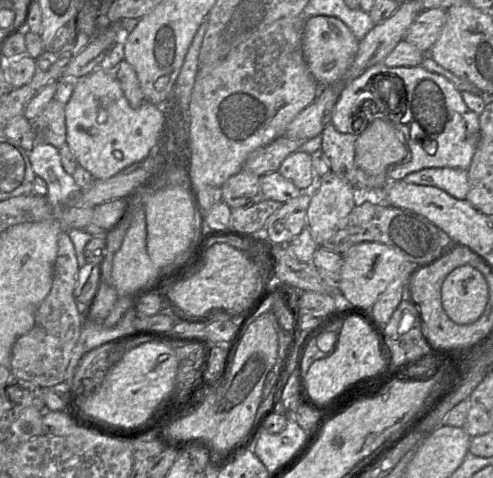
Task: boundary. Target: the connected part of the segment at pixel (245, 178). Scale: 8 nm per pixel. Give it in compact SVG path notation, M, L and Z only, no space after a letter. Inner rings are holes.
M243 170L230 177L221 189L222 201L231 209L249 207L265 199L259 177Z

